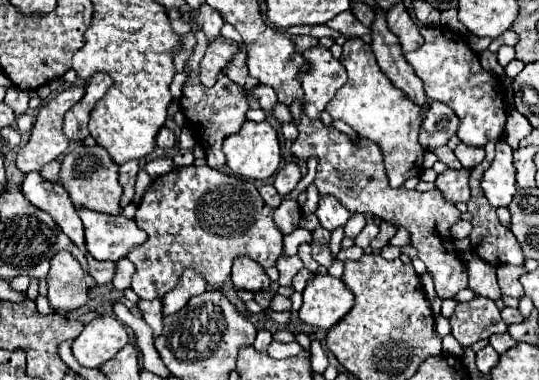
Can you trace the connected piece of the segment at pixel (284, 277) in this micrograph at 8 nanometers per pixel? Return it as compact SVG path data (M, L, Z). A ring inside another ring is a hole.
M294 255L294 257L280 257L276 269L280 271L280 279L278 279L278 283L284 285L284 287L290 287L294 275L302 269L302 261L300 261L296 255Z

